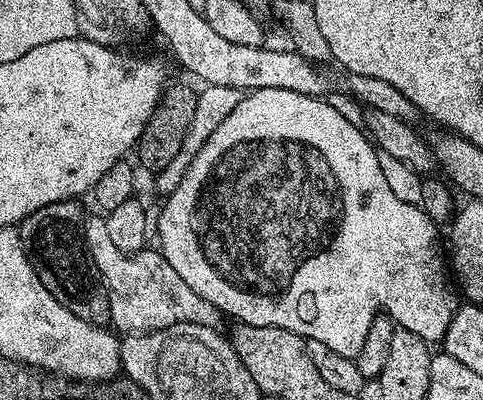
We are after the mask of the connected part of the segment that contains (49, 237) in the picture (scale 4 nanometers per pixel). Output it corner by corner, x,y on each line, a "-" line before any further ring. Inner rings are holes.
74,200
48,204
23,220
17,232
36,276
40,276
40,284
44,284
68,312
76,312
80,320
88,320
93,326
106,326
110,322
110,298
86,250
84,218
78,215
78,205

